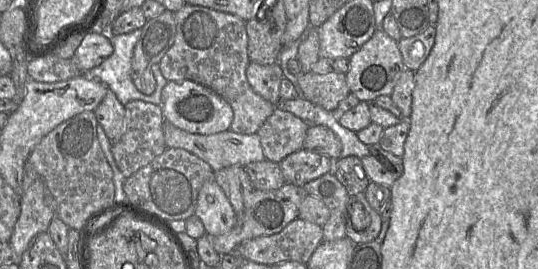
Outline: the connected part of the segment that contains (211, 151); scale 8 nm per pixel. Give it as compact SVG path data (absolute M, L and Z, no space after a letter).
M164 119L164 138L167 148L181 148L205 161L214 172L238 165L244 167L253 162L265 160L258 134L238 134L231 130L211 135L191 134L183 131Z

